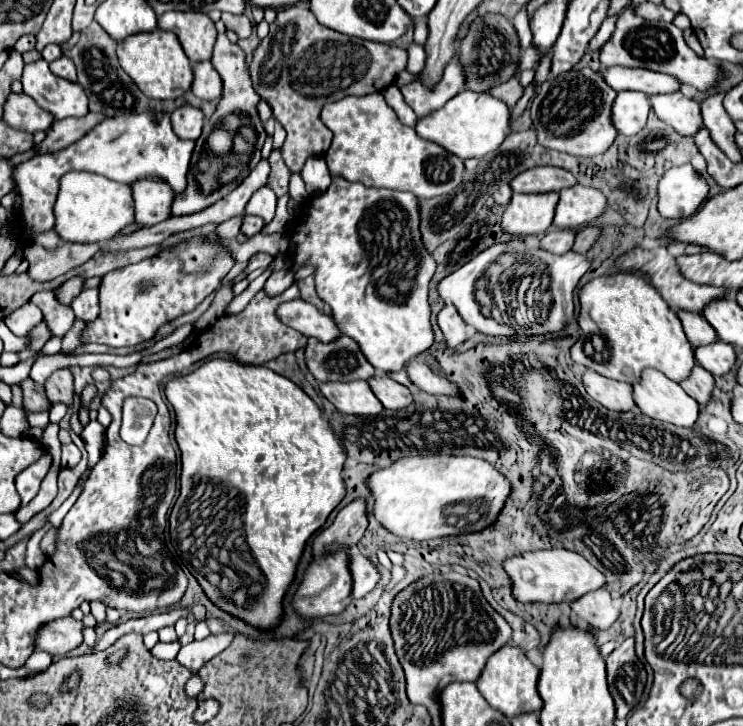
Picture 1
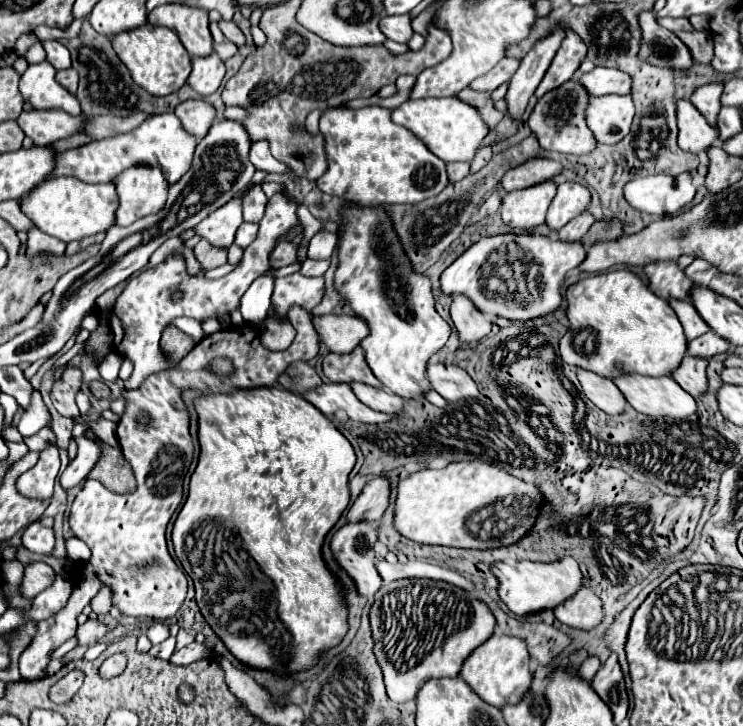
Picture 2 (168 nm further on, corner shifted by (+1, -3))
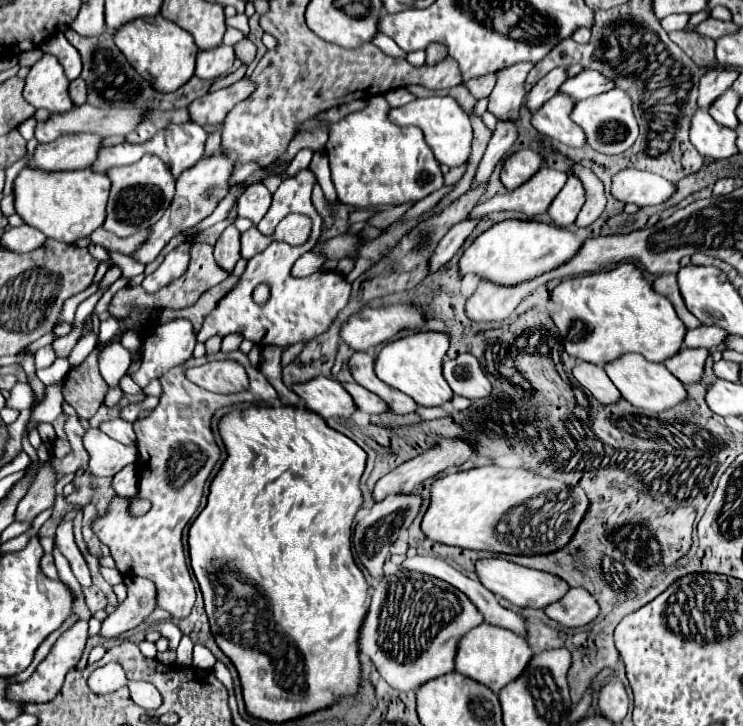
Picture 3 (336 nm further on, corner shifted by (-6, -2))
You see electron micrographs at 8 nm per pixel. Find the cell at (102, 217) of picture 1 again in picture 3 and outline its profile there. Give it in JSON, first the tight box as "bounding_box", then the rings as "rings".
{"bounding_box":[15,168,111,244],"rings":[[[23,168],[15,178],[15,212],[25,224],[41,230],[47,238],[73,244],[83,236],[91,236],[105,222],[105,206],[111,182],[105,174],[83,168],[77,172],[37,172]]]}

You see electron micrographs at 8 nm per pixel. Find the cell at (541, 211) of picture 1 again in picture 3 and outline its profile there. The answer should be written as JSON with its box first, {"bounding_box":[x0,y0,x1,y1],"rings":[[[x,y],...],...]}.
{"bounding_box":[467,166,567,218],"rings":[[[543,166],[523,186],[507,194],[495,196],[483,204],[477,204],[477,208],[473,208],[473,212],[469,212],[467,218],[483,218],[499,210],[515,210],[515,212],[525,214],[527,218],[533,218],[537,214],[547,212],[549,204],[559,194],[559,190],[565,186],[565,182],[567,182],[565,172]]]}

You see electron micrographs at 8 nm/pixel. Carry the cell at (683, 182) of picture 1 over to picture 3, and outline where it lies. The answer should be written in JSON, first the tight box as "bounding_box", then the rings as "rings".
{"bounding_box":[611,170,675,206],"rings":[[[621,170],[613,176],[613,184],[611,184],[611,194],[613,198],[629,204],[637,204],[637,206],[655,206],[661,204],[665,200],[669,200],[675,192],[675,184],[671,184],[669,180],[653,174],[653,172],[645,172],[645,170]]]}

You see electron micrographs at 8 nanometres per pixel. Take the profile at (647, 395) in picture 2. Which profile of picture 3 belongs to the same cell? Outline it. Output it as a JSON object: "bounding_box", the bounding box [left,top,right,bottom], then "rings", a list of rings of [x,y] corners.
{"bounding_box":[605,354,685,412],"rings":[[[641,354],[619,356],[615,362],[609,362],[605,366],[605,372],[617,386],[621,396],[637,408],[645,408],[649,412],[663,412],[685,400],[685,386],[663,364],[647,362]]]}

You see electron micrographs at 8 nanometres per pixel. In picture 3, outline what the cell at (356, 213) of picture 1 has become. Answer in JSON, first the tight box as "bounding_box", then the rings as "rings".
{"bounding_box":[375,332,453,406],"rings":[[[417,332],[407,338],[387,342],[375,360],[375,374],[389,386],[411,396],[419,406],[441,406],[453,398],[453,390],[443,378],[443,358],[449,336],[441,332]]]}

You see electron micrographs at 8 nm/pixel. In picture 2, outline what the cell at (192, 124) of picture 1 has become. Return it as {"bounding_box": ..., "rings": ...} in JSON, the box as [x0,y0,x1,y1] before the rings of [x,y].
{"bounding_box":[174,99,214,139],"rings":[[[190,99],[180,103],[174,113],[182,121],[182,127],[196,139],[202,139],[214,121],[214,107],[200,99],[198,101]]]}

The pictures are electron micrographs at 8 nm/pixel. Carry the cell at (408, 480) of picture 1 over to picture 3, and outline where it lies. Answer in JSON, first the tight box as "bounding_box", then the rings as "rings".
{"bounding_box":[421,464,589,556],"rings":[[[491,464],[491,466],[481,466],[437,478],[437,482],[431,488],[431,506],[423,516],[421,530],[425,532],[427,538],[447,546],[519,554],[519,556],[537,556],[565,548],[569,540],[575,536],[583,516],[587,514],[587,508],[589,508],[589,498],[579,486],[567,486],[565,482],[535,476],[527,470],[501,468]]]}

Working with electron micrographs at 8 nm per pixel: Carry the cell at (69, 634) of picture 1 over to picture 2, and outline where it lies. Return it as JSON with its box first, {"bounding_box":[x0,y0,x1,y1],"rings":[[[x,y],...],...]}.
{"bounding_box":[76,621,106,647],"rings":[[[86,621],[84,625],[80,625],[78,629],[76,629],[76,641],[78,641],[78,645],[82,645],[82,647],[88,647],[88,645],[92,645],[92,643],[96,643],[96,641],[100,641],[100,637],[106,633],[106,627],[100,623],[100,621]]]}

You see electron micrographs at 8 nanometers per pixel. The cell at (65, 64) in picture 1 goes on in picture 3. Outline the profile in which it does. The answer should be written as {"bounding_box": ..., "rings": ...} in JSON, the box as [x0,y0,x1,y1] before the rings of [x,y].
{"bounding_box":[69,78,87,106],"rings":[[[77,78],[69,84],[69,96],[75,106],[81,106],[87,102],[87,86],[85,86],[83,78]]]}

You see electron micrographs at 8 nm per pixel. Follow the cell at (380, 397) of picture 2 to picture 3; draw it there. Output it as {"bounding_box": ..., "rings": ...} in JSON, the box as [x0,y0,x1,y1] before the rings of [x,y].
{"bounding_box":[343,382,387,414],"rings":[[[353,382],[353,384],[343,384],[343,388],[347,388],[347,392],[353,396],[353,402],[355,402],[357,410],[367,412],[367,414],[383,414],[383,412],[387,412],[385,402],[381,402],[379,396],[365,390],[363,386]]]}

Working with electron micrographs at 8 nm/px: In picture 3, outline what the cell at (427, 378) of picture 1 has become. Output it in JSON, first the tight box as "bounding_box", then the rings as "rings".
{"bounding_box":[443,352,491,400],"rings":[[[465,352],[459,358],[447,360],[443,364],[443,374],[445,374],[445,380],[449,382],[451,390],[457,396],[477,400],[477,398],[485,398],[491,394],[489,378],[481,370],[479,360],[469,352]]]}

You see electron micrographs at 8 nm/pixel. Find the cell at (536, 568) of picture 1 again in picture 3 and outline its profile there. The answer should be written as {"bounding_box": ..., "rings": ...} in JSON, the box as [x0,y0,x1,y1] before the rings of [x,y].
{"bounding_box":[475,558,569,608],"rings":[[[485,558],[485,560],[477,560],[475,564],[475,574],[479,578],[479,582],[493,594],[509,600],[511,604],[517,604],[521,608],[545,608],[549,604],[553,604],[555,600],[561,600],[565,596],[565,592],[569,590],[569,586],[547,572],[539,572],[539,570],[531,570],[519,564],[513,564],[509,560],[503,558]]]}

